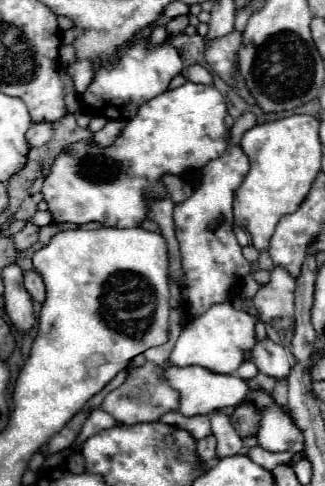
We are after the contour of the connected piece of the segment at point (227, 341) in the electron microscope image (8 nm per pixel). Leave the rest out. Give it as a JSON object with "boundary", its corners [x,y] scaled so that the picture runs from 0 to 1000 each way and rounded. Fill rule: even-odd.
{"boundary":[[[680,621],[655,626],[637,642],[582,658],[563,671],[520,741],[538,753],[618,753],[662,770],[723,770],[748,745],[748,724],[772,720],[778,708],[785,708],[785,654],[748,638],[717,634],[711,621]]]}

